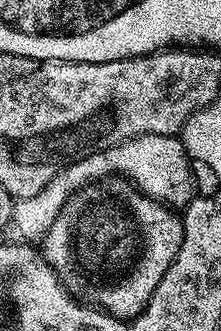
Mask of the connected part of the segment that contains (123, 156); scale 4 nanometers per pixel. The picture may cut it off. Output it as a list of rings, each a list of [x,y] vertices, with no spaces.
[[[139,135],[133,139],[122,141],[110,149],[92,151],[88,155],[81,155],[73,159],[63,171],[59,171],[52,180],[56,183],[56,199],[60,199],[60,208],[66,205],[70,193],[83,188],[93,181],[104,181],[109,177],[123,177],[142,194],[149,195],[159,203],[172,209],[183,208],[197,194],[196,179],[192,176],[193,160],[188,157],[183,141],[174,135]]]

